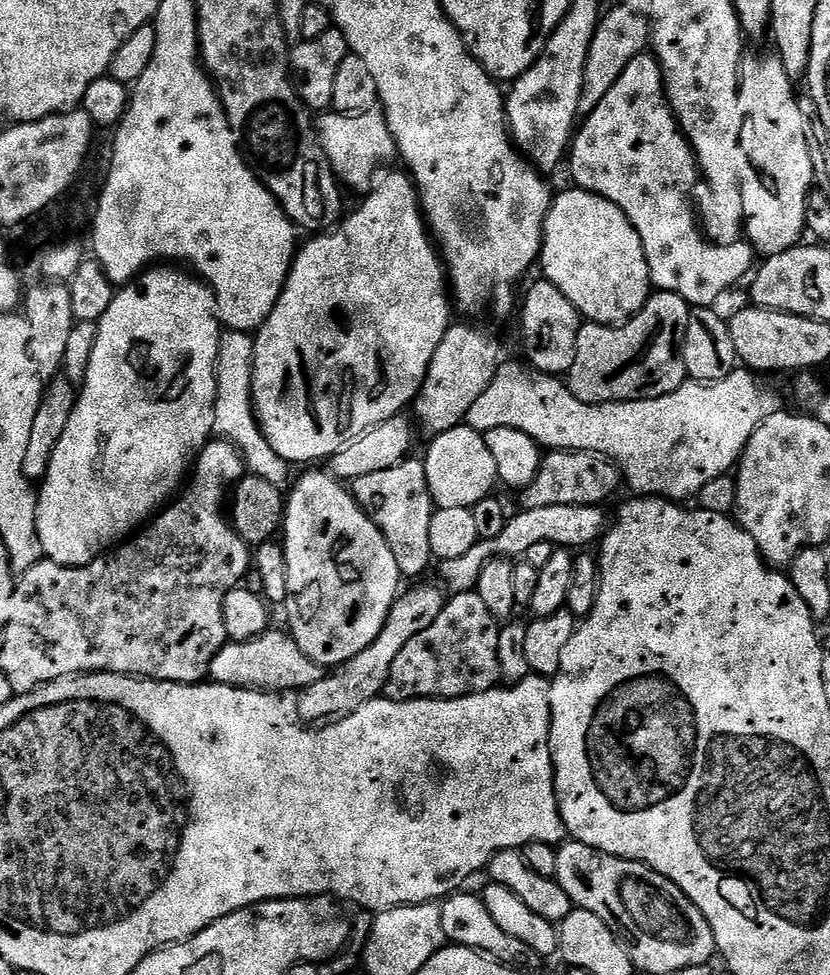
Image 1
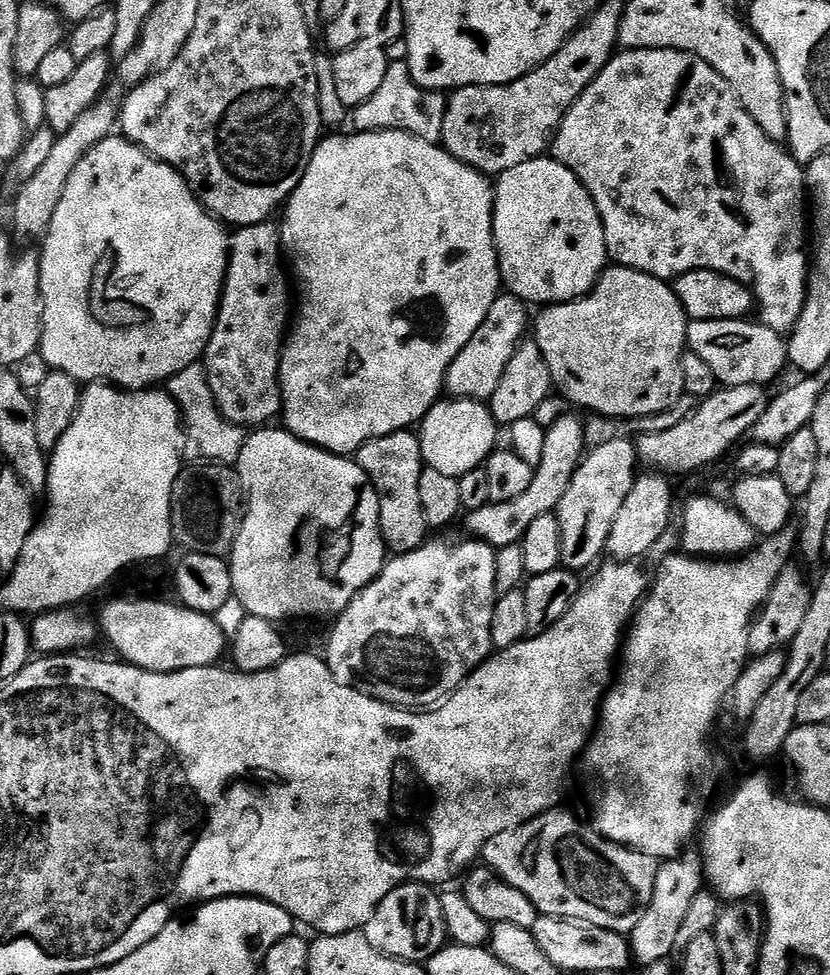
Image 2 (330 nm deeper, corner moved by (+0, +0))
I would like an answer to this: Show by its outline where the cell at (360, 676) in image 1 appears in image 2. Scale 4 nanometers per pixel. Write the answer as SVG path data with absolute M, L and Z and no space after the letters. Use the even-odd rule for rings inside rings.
M565 414L556 419L545 434L545 445L542 451L542 460L534 468L530 490L518 494L518 498L507 500L501 504L487 504L482 506L482 510L474 510L467 513L468 528L473 537L477 540L485 540L497 550L503 550L511 546L519 545L524 539L526 530L537 518L542 518L542 514L547 512L555 513L562 502L562 494L570 486L574 478L576 468L586 455L586 424L576 416Z

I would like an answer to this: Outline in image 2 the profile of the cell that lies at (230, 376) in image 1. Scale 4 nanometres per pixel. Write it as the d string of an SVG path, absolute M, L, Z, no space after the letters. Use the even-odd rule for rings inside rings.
M203 363L191 364L186 366L186 370L174 374L172 379L167 381L166 388L180 408L191 443L193 440L197 450L204 455L201 457L208 462L235 465L237 458L242 454L246 432L241 425L230 422L220 413L220 407L217 406L214 394L210 390Z

